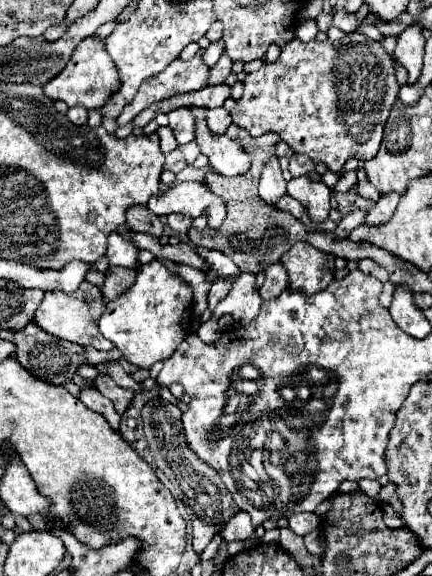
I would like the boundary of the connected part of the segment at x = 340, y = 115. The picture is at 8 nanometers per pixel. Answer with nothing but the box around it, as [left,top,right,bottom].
[233,31,399,171]

